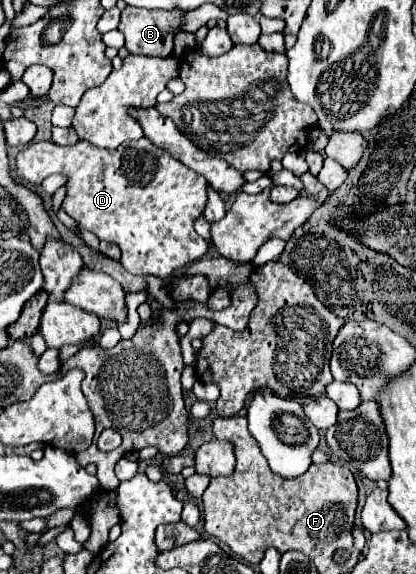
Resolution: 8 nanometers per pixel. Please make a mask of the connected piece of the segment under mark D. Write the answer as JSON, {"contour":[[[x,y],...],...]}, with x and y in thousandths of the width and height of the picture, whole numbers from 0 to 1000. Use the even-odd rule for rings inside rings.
{"contour":[[[339,239],[334,246],[305,246],[272,263],[224,256],[209,246],[185,246],[180,253],[161,256],[132,253],[123,246],[94,246],[60,256],[41,270],[46,308],[60,308],[65,315],[94,322],[94,315],[127,301],[166,305],[161,343],[151,350],[151,364],[161,368],[161,375],[204,399],[224,402],[238,416],[281,423],[296,437],[296,465],[315,479],[368,479],[382,486],[401,486],[498,441],[498,420],[464,399],[464,385],[483,378],[493,364],[498,312],[401,270],[401,263],[373,256],[353,239]]]}

